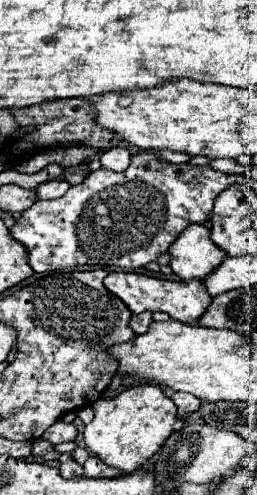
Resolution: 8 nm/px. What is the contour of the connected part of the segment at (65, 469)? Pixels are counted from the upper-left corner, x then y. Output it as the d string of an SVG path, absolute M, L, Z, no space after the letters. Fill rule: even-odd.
M62 454L60 458L60 474L64 476L64 478L76 478L76 476L84 476L84 468L80 466L80 464L76 464L68 454Z

